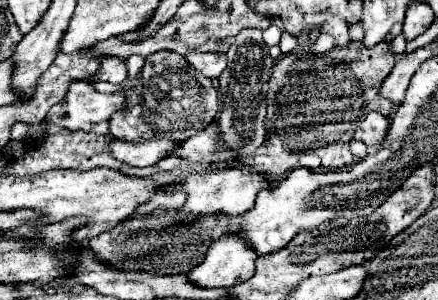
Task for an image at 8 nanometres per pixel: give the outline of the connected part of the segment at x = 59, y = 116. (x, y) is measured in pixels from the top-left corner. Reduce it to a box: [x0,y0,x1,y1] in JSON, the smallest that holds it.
[46,81,128,135]

